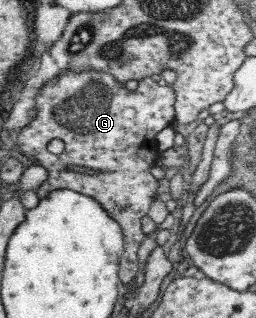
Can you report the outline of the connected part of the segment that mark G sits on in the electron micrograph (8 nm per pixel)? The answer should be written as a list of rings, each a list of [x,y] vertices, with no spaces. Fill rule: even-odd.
[[[64,70],[42,84],[36,94],[36,118],[19,130],[16,144],[20,153],[36,156],[49,170],[46,180],[34,190],[39,198],[48,196],[48,192],[54,192],[54,189],[67,188],[98,200],[118,221],[124,241],[119,262],[120,282],[134,280],[138,272],[136,252],[145,235],[140,227],[140,218],[148,214],[158,186],[158,181],[147,170],[159,164],[157,136],[174,120],[175,97],[172,86],[163,88],[150,77],[124,84],[102,70]],[[54,139],[65,144],[61,154],[48,151],[48,143]],[[67,164],[105,171],[91,176],[60,170]]]

